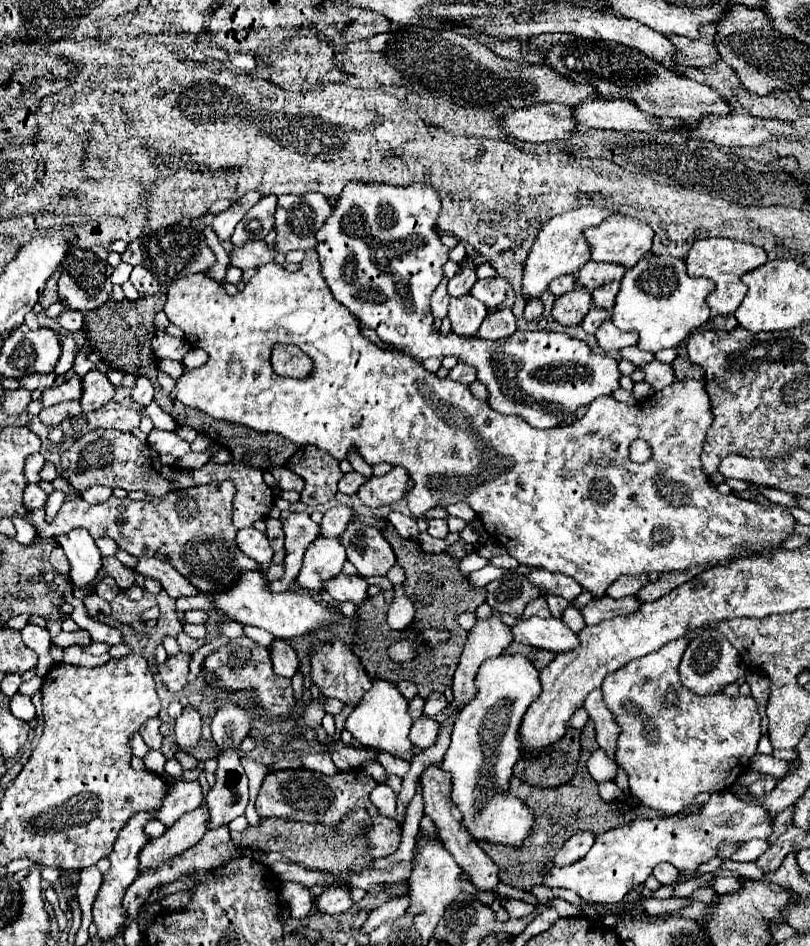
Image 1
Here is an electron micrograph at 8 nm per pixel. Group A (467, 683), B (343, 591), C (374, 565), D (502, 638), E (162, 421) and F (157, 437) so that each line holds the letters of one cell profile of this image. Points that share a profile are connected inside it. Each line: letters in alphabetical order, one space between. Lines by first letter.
A D
B
C
E
F

